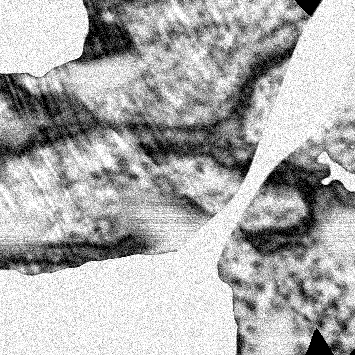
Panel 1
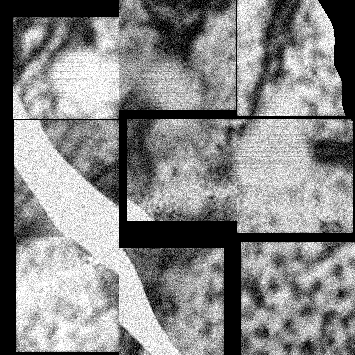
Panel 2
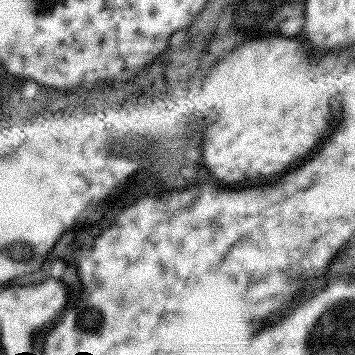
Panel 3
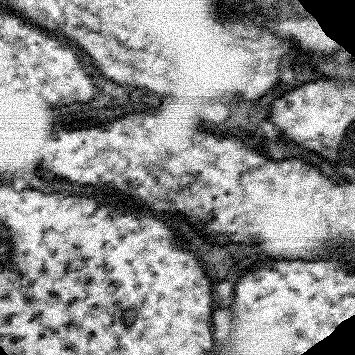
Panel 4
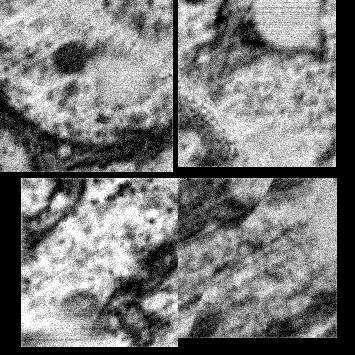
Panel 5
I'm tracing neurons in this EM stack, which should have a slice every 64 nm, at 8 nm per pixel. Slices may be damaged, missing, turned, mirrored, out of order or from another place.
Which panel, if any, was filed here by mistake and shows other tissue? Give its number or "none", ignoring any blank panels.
none

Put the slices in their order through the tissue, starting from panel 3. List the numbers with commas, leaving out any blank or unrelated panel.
3, 5, 2, 1, 4

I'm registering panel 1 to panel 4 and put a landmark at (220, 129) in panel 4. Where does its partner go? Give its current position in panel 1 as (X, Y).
(74, 123)

